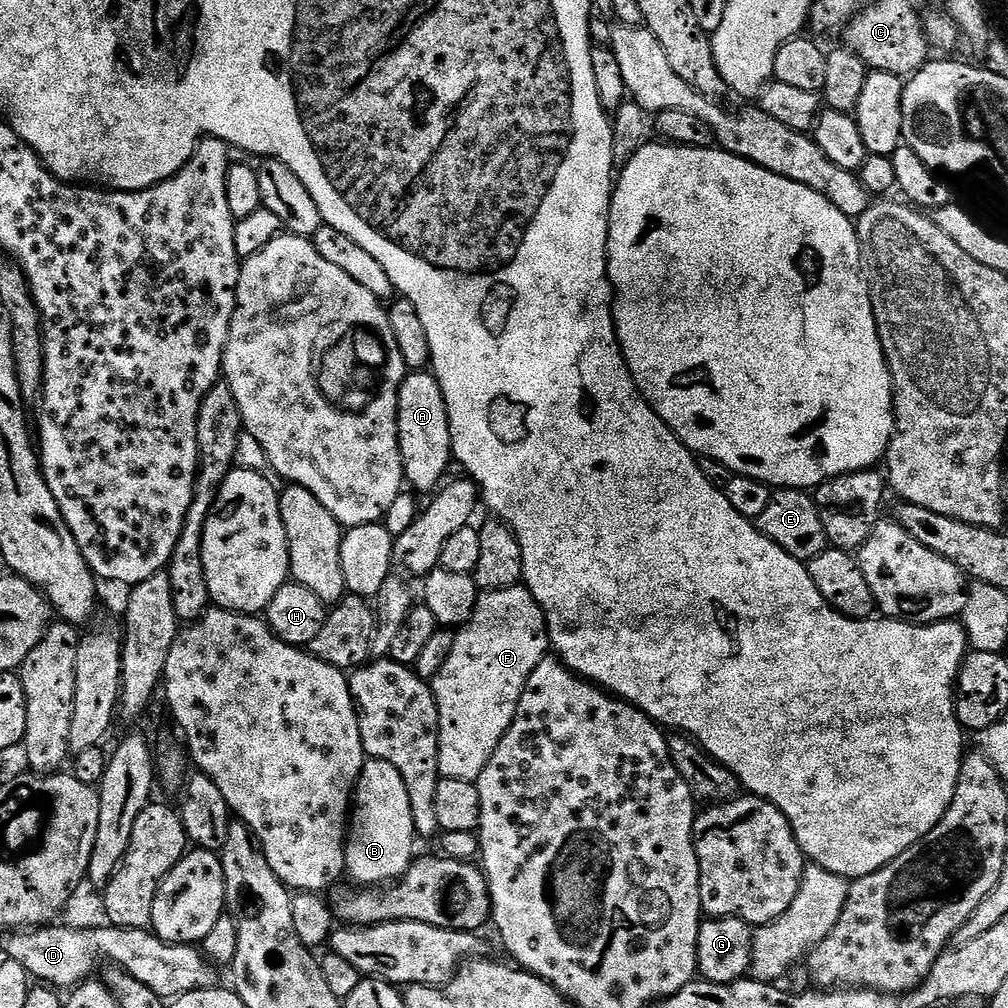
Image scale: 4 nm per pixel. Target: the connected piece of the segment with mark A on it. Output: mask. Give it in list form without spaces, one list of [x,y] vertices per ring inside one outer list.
[[[409,371],[398,394],[398,438],[404,463],[404,479],[420,492],[432,494],[441,487],[448,463],[453,463],[450,422],[442,386],[438,386],[431,371]]]

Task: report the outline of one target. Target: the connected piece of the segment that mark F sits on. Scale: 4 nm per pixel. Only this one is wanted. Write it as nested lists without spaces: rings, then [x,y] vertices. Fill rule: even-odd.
[[[519,583],[510,586],[506,590],[483,593],[480,601],[476,603],[474,614],[468,619],[468,623],[455,633],[455,636],[456,641],[453,642],[452,649],[449,650],[448,657],[445,658],[444,665],[440,668],[440,673],[437,674],[436,680],[433,679],[431,681],[432,693],[436,696],[436,705],[440,715],[440,757],[438,758],[438,766],[440,767],[440,775],[445,780],[458,778],[459,780],[471,780],[474,782],[480,777],[486,762],[490,762],[498,742],[502,742],[502,738],[508,733],[509,726],[514,722],[514,714],[518,710],[518,702],[526,690],[526,682],[530,678],[530,674],[534,674],[538,662],[542,662],[549,655],[548,619],[544,617],[542,606],[536,601],[534,594],[523,583]]]

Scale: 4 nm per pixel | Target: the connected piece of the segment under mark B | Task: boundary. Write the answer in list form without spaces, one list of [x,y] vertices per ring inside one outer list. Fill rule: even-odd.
[[[371,758],[365,759],[360,777],[356,783],[356,790],[354,793],[354,803],[350,809],[350,823],[348,826],[348,839],[344,846],[344,866],[346,869],[346,876],[353,885],[356,886],[388,886],[393,882],[405,876],[408,873],[408,868],[411,866],[414,857],[417,855],[416,843],[418,837],[416,834],[416,827],[414,826],[414,814],[410,810],[410,794],[406,794],[406,782],[402,782],[402,774],[398,774],[398,770],[394,770],[394,766],[390,766],[390,762],[382,762],[381,760],[373,760]]]

